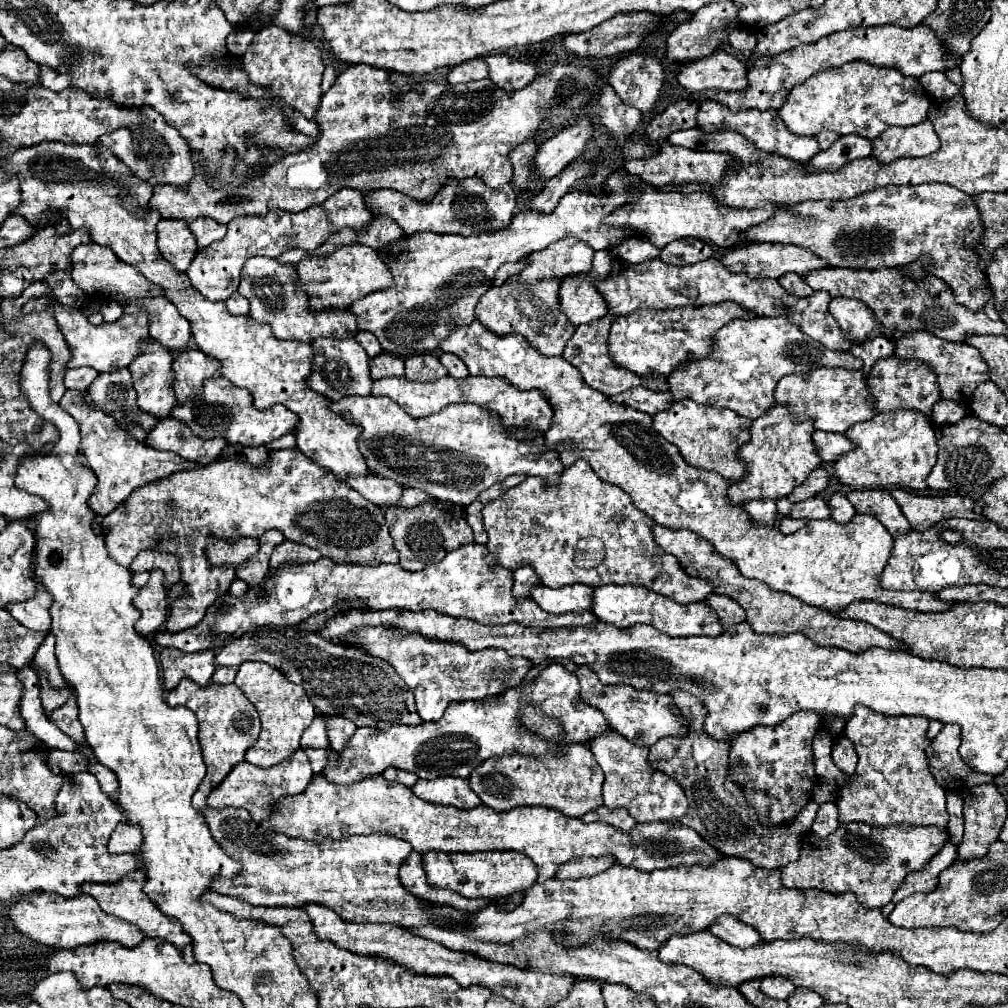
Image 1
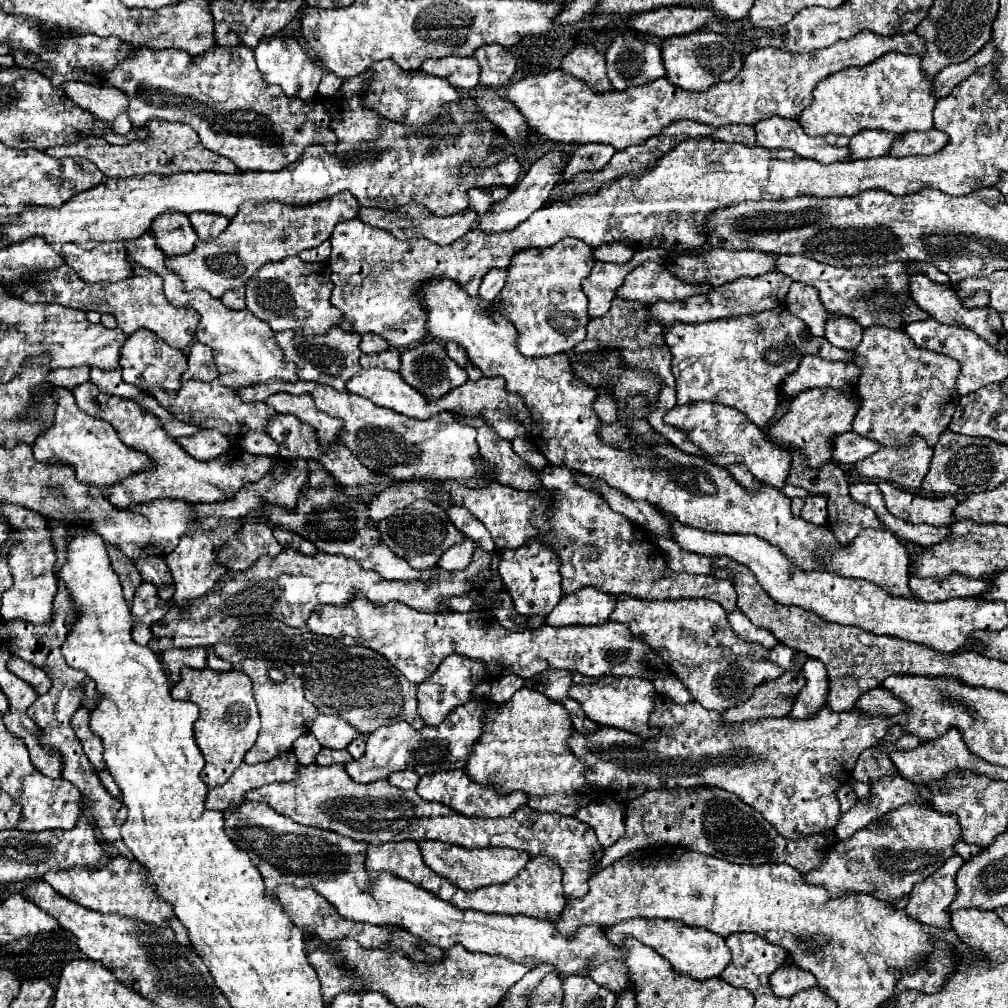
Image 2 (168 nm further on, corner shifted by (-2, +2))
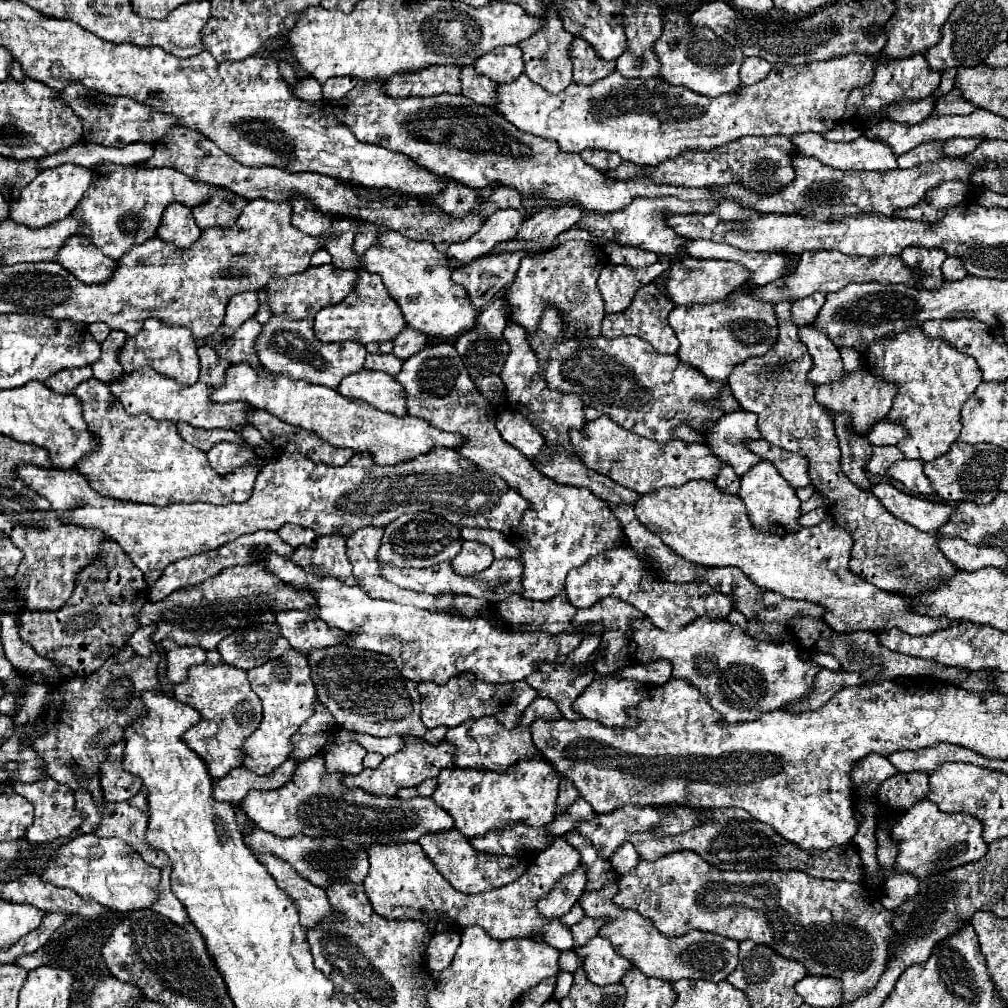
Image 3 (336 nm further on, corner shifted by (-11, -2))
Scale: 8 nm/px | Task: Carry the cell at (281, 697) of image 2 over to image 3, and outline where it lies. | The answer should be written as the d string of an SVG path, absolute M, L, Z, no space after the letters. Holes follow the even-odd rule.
M288 650L286 656L268 660L266 664L248 670L248 680L252 690L262 700L264 718L256 732L252 732L252 736L248 736L248 740L242 746L244 750L242 766L256 774L270 774L276 766L288 760L292 752L290 738L314 714L312 702L316 700L316 688L310 678L308 658L296 650Z

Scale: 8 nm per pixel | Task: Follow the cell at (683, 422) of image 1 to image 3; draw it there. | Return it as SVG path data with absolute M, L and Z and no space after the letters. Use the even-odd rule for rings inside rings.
M752 440L752 442L748 442L748 448L762 460L770 460L776 466L776 470L788 480L788 484L792 488L812 484L812 480L808 476L808 460L806 458L792 454L788 450L782 450L778 446L772 446L766 440Z

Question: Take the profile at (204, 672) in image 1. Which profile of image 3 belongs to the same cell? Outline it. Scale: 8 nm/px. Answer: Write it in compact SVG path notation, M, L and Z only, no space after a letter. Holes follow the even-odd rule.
M164 640L162 646L166 654L166 678L174 684L186 682L190 666L206 662L206 650L202 648L178 646L172 640Z

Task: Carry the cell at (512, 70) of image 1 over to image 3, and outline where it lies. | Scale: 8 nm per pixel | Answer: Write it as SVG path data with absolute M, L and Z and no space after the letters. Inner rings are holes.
M504 46L480 56L474 62L474 68L494 82L512 82L522 74L524 58L518 46Z

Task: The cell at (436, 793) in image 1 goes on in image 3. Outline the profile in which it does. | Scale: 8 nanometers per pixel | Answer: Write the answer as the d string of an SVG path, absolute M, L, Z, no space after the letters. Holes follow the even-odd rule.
M540 756L518 760L504 772L490 770L444 770L438 776L438 788L432 800L454 818L454 828L466 838L484 836L492 830L504 830L514 824L544 826L554 820L558 776L550 762Z

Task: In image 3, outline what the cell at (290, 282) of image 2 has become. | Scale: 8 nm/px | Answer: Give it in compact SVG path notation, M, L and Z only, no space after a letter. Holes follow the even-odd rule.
M324 264L324 266L316 266L316 268L310 266L302 274L272 280L266 286L268 288L268 302L270 302L274 316L282 314L282 316L288 316L292 320L302 320L308 316L316 316L326 306L340 304L354 290L356 282L358 282L356 270L342 270L342 268L336 268L332 264Z

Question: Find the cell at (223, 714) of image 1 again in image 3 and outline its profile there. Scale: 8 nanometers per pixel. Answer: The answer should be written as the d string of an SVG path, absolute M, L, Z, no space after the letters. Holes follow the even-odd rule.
M224 662L192 666L188 680L174 686L174 698L200 712L200 722L192 726L182 740L206 762L208 774L220 780L220 776L226 776L232 768L242 766L244 754L240 748L262 720L262 704L252 692L246 672Z

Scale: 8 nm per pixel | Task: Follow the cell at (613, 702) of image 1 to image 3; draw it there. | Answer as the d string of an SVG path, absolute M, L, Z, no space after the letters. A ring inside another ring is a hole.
M602 676L596 678L578 698L576 712L588 720L596 720L604 726L632 726L634 720L626 714L630 706L636 706L646 694L646 686L628 680Z

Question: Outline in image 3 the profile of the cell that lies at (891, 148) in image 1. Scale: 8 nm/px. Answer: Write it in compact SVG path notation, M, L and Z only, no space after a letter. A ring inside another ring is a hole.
M952 138L946 142L944 146L944 154L950 158L956 156L966 156L968 152L972 152L984 138Z

